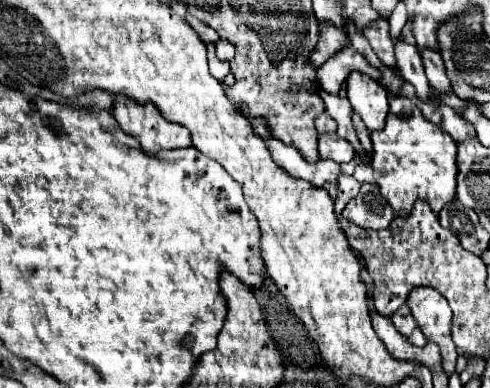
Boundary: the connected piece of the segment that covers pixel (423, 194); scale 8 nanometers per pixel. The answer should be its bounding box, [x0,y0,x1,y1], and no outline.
[371,98,456,216]

